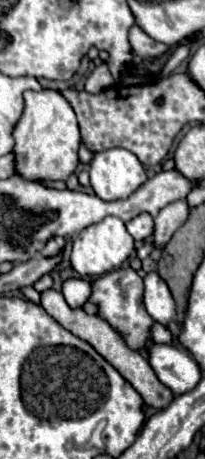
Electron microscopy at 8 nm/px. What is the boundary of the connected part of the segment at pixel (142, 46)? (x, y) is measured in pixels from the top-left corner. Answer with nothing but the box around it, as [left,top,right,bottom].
[128,25,168,59]

